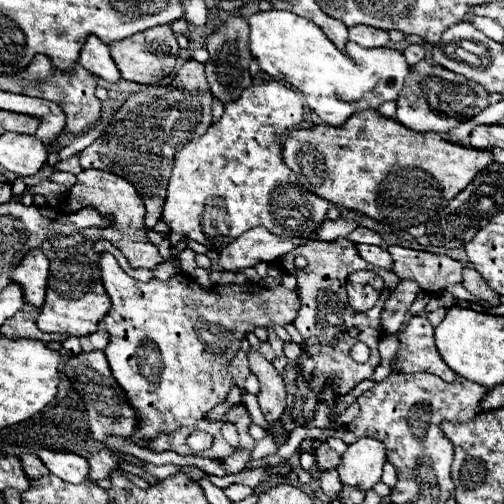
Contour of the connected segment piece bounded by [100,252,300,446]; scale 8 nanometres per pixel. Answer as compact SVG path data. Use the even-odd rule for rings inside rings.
M108 252L100 256L100 270L104 288L112 300L110 312L100 320L100 328L108 330L110 344L104 350L112 376L126 392L130 406L136 412L138 428L130 438L138 446L148 446L154 436L160 432L174 432L176 428L188 426L194 428L198 418L204 418L216 404L220 404L230 388L236 384L234 378L226 372L228 362L240 350L242 338L256 328L266 328L268 331L267 342L272 346L277 357L282 356L284 342L276 336L274 326L292 324L298 308L300 298L296 290L286 290L284 286L264 288L254 282L246 284L215 285L211 289L204 289L190 276L174 276L168 282L150 280L138 282L130 278L116 262L116 258Z

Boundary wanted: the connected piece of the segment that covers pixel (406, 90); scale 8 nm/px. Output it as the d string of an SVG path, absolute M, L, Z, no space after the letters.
M422 60L410 70L396 106L396 122L404 124L406 128L412 128L416 132L448 132L450 128L456 128L456 124L476 116L476 108L484 110L488 106L488 92L464 76L456 76L446 68L432 66Z

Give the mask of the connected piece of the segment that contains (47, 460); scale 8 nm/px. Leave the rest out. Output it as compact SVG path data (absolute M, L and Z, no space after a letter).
M40 448L36 452L36 456L44 462L44 466L58 476L64 482L72 482L72 484L80 484L86 480L88 474L88 460L72 454L72 452L56 452L56 450L44 450Z

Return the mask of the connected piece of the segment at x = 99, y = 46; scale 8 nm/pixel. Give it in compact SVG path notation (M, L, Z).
M88 36L86 44L80 52L80 66L110 84L120 80L120 72L110 56L108 46L104 46L104 42L96 36Z

